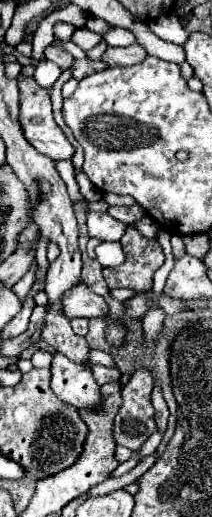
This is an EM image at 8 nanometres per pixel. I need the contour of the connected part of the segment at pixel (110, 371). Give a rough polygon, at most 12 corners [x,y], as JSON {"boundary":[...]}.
{"boundary":[[90,365],[94,379],[100,385],[118,383],[122,379],[120,369]]}

